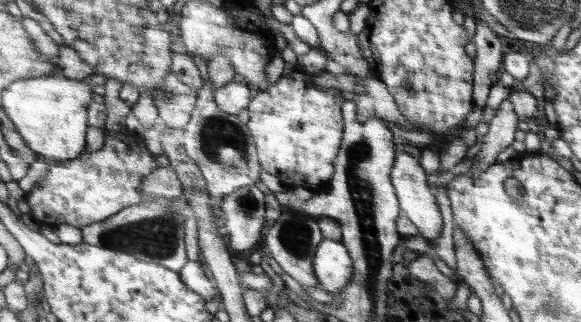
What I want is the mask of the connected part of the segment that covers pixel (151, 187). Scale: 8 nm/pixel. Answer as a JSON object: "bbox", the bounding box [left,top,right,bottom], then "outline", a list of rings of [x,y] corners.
{"bbox":[141,166,183,202],"outline":[[[171,166],[160,167],[152,171],[147,178],[143,179],[141,195],[149,202],[161,197],[167,197],[167,200],[181,197],[183,184],[179,176],[173,171]]]}

